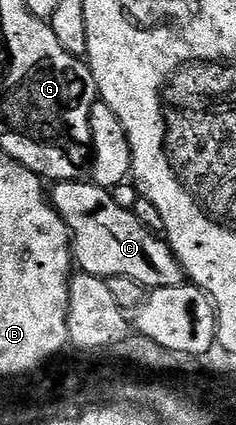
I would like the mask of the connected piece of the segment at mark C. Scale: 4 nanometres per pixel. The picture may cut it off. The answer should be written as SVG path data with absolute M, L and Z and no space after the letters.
M88 179L62 181L51 186L50 200L72 235L72 256L79 272L105 279L126 275L148 291L185 284L184 268L167 240L142 227L135 212L122 207L109 190Z

